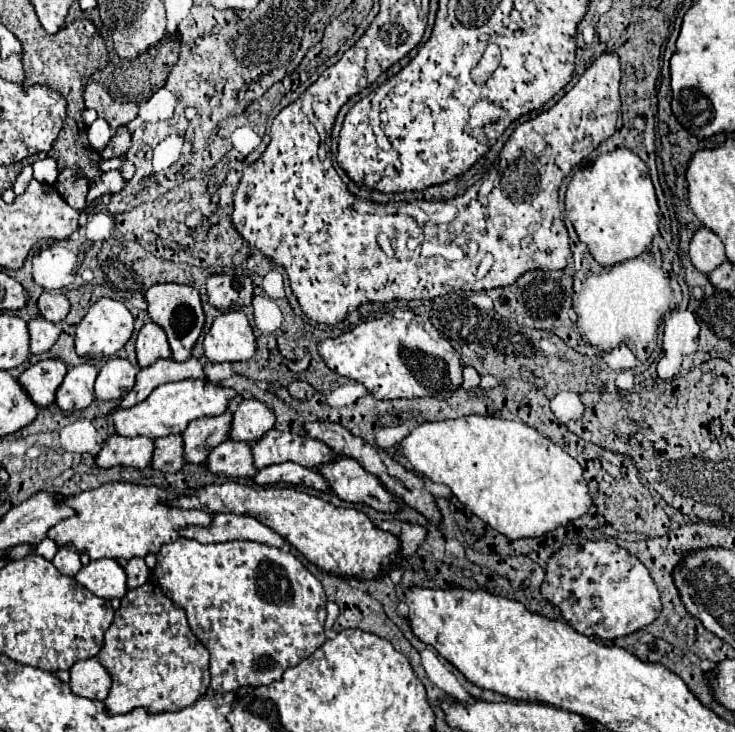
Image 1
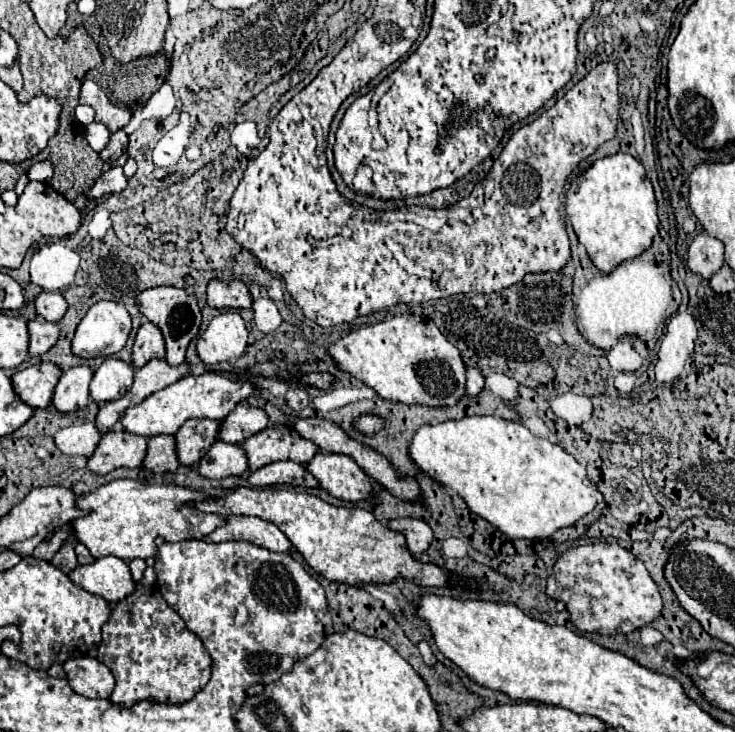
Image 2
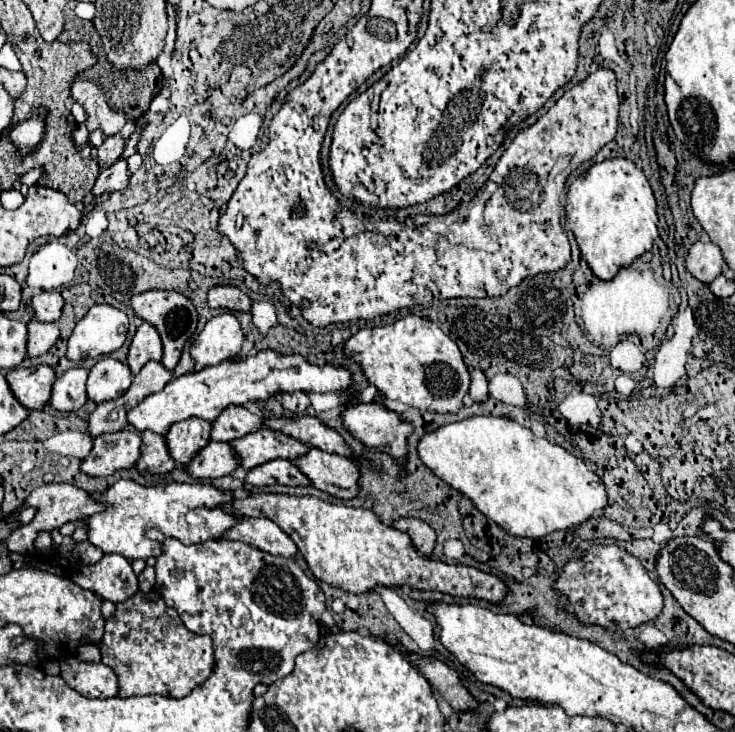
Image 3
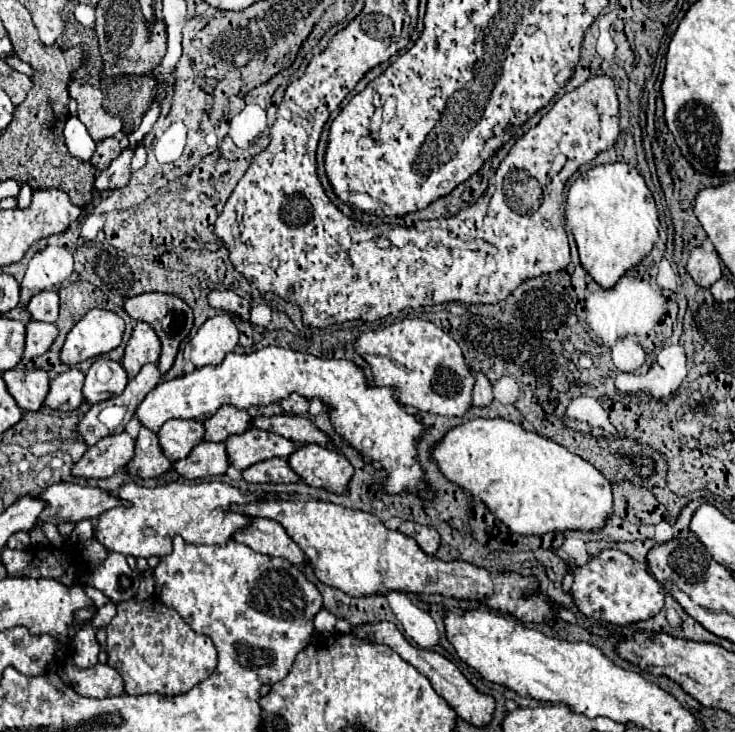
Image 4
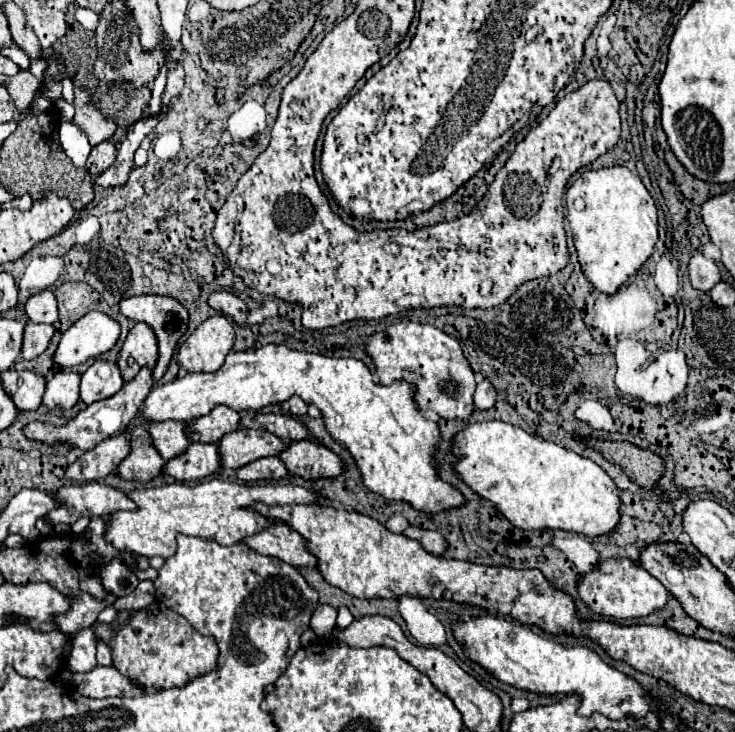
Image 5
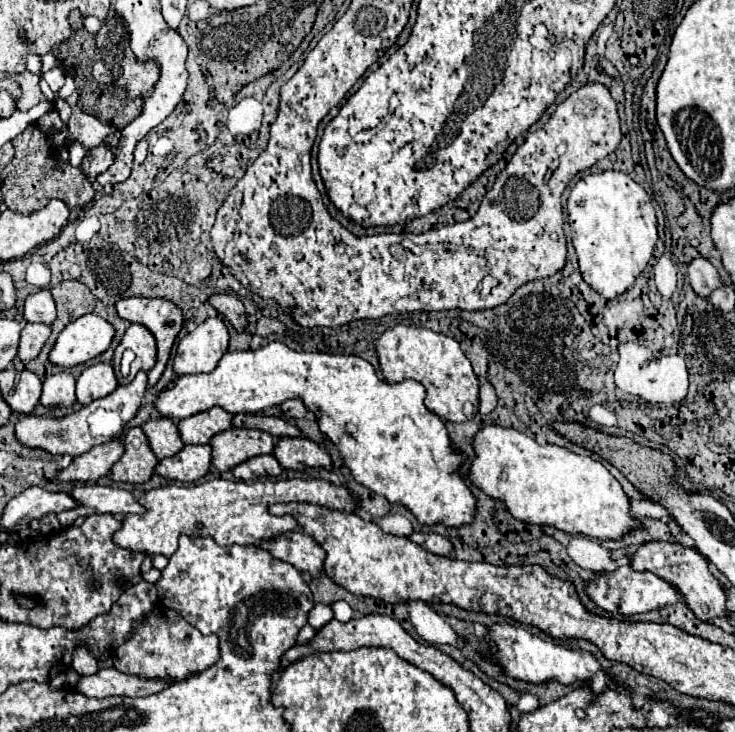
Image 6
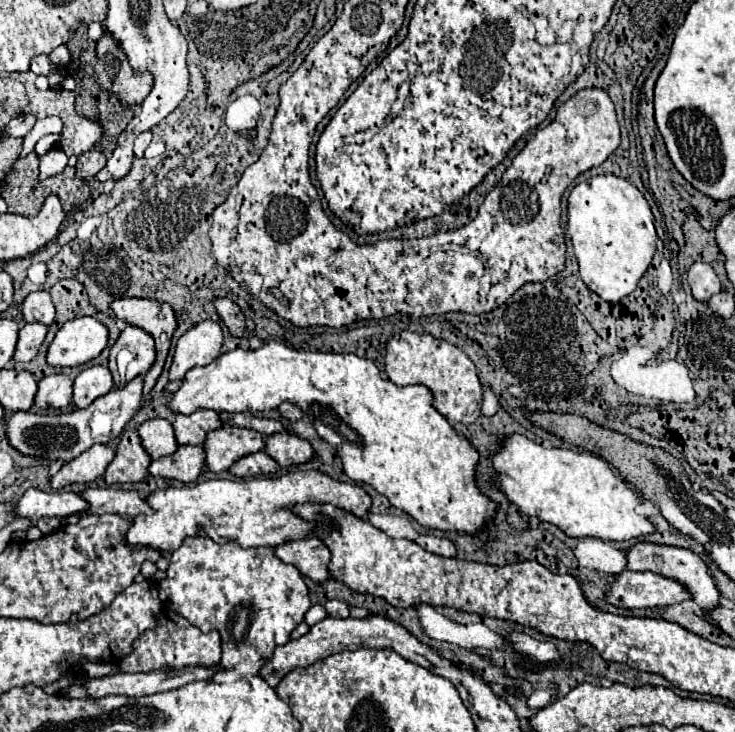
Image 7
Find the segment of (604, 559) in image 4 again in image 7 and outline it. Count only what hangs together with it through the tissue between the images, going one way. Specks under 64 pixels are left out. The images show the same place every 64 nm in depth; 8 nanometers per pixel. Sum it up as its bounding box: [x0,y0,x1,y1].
[606,570,692,608]

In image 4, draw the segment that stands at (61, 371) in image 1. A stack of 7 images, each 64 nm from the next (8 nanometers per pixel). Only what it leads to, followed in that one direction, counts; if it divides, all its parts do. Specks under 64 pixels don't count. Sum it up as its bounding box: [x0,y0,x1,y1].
[2,370,50,410]

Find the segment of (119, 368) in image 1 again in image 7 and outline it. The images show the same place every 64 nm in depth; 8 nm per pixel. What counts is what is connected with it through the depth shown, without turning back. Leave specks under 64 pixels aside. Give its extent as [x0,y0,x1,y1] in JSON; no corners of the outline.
[72,366,112,408]

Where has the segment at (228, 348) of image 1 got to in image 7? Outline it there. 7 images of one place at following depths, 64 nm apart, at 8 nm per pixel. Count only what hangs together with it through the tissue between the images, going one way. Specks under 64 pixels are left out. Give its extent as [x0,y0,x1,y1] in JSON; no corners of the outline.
[170,320,222,382]

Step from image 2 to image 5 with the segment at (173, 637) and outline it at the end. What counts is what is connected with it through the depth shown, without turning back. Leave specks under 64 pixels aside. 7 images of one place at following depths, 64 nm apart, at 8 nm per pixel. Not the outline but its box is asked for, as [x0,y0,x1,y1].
[110,602,216,688]

